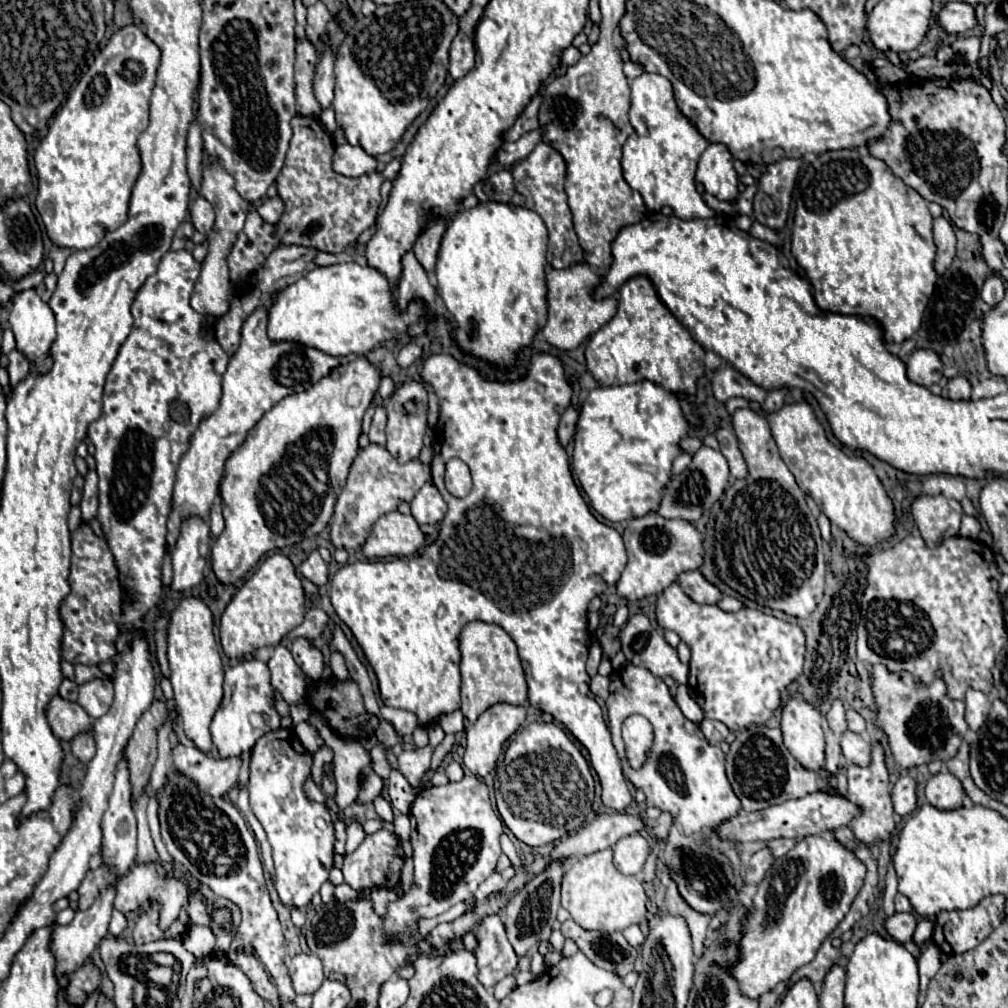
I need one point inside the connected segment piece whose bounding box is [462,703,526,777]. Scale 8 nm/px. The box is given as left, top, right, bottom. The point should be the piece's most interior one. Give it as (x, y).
(487, 736)

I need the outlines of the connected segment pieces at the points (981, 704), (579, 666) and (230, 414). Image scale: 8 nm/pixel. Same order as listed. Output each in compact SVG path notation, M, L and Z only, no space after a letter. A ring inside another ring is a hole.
M968 689L966 693L966 721L972 731L978 731L990 713L990 699L986 693L980 693L976 689Z
M548 353L534 355L530 371L528 371L528 375L524 379L520 379L516 383L510 383L510 381L502 383L502 381L482 379L480 373L476 373L476 369L472 369L468 365L460 365L452 355L430 355L424 361L420 377L422 377L424 383L428 383L434 389L434 393L438 397L438 405L440 405L440 419L438 419L438 425L434 427L434 445L438 445L438 449L434 449L434 459L432 459L432 465L430 465L434 485L438 487L440 495L448 503L448 513L446 513L446 517L442 519L442 525L440 525L440 541L434 541L432 545L428 545L426 555L422 551L422 553L417 553L411 557L393 557L381 561L356 561L352 565L344 565L332 577L332 583L330 583L332 605L334 605L336 613L338 613L338 617L350 627L350 631L354 633L358 645L362 647L368 663L372 665L372 669L374 669L374 673L378 677L380 699L384 701L384 705L400 707L400 709L406 709L406 711L414 713L422 727L430 727L430 725L438 723L438 719L444 713L452 713L456 709L460 709L460 679L462 677L460 677L460 669L458 669L458 665L460 665L458 635L460 635L462 627L466 623L470 623L470 621L484 621L484 623L500 625L512 637L512 641L518 647L518 655L520 655L520 661L522 661L522 667L524 667L524 673L526 673L526 681L528 681L528 701L530 701L530 705L544 711L544 713L550 713L556 721L564 723L568 727L568 731L588 749L592 767L596 769L596 773L600 777L600 783L602 783L602 803L606 807L616 809L616 811L624 811L632 801L632 793L628 789L628 783L624 781L624 773L620 769L620 759L616 757L616 749L612 745L610 731L608 731L608 727L604 723L602 709L594 699L590 699L590 677L588 677L584 665L586 665L588 649L590 649L588 619L586 619L588 603L596 595L602 595L606 587L616 585L616 581L620 579L620 575L624 571L624 565L626 565L626 551L624 551L624 543L622 543L620 533L616 529L600 523L592 515L592 511L588 509L588 505L582 499L582 495L580 495L580 491L578 491L578 487L574 483L572 473L570 473L568 455L566 455L564 447L556 441L556 425L558 425L562 413L566 411L566 407L570 405L570 397L572 397L572 387L568 385L566 377L564 377L562 363L560 363L560 359L556 359L556 357L548 355ZM452 457L462 459L470 467L472 481L474 481L472 491L462 499L450 495L446 491L446 487L444 487L444 467ZM440 605L446 607L446 613L442 617L436 617L436 609Z
M272 295L264 301L262 307L258 307L252 313L252 317L246 319L242 327L240 347L230 357L228 369L222 377L220 405L208 419L200 423L200 427L190 439L190 447L186 455L180 461L176 473L174 497L172 497L172 511L168 517L168 535L166 535L168 551L174 551L174 545L180 535L180 525L184 523L184 519L200 517L208 521L210 505L218 495L218 487L222 481L224 461L236 447L242 445L244 437L256 425L256 421L280 399L296 391L302 391L304 387L310 385L310 381L312 383L320 381L324 373L330 373L332 367L340 365L340 359L328 357L326 353L320 353L318 349L308 349L300 343L288 343L288 341L272 343L266 335L270 305L272 305Z

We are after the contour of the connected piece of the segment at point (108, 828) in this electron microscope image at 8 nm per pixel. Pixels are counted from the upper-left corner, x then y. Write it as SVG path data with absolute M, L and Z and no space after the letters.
M124 759L118 765L114 789L108 801L108 811L102 817L102 833L104 833L102 837L104 863L112 865L116 875L122 877L136 857L136 817L134 817L134 805L132 805L132 787L128 781L128 767L124 765Z

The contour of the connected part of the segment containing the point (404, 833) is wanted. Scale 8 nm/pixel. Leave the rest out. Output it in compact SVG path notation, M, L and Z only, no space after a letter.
M396 813L392 825L394 825L394 833L398 835L400 841L408 841L410 839L410 821L408 821L408 815Z

